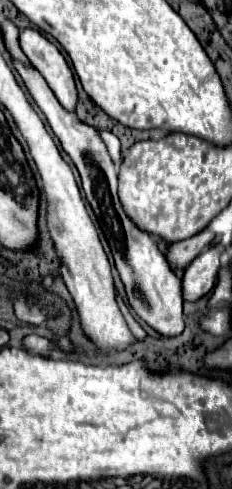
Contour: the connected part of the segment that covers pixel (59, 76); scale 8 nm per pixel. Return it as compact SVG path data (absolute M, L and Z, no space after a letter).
M23 28L19 40L23 52L31 60L31 64L39 70L39 74L45 78L45 82L49 84L61 106L67 110L75 110L77 90L73 72L67 66L63 54L57 50L57 46L35 28Z

